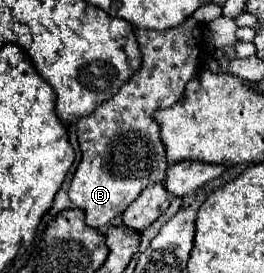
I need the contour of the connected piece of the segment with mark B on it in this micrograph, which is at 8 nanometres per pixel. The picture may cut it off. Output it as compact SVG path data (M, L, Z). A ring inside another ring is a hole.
M193 17L167 31L137 29L135 35L143 55L141 69L133 73L113 99L77 121L81 161L69 185L69 199L73 207L85 211L89 227L99 229L107 225L111 219L123 215L147 185L165 181L169 161L153 113L177 103L183 97L185 85L197 75L203 31L203 23Z

